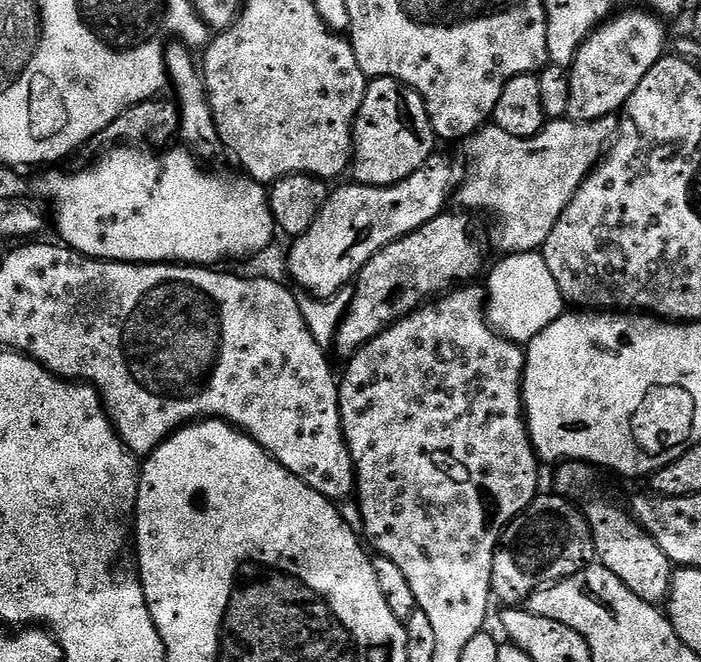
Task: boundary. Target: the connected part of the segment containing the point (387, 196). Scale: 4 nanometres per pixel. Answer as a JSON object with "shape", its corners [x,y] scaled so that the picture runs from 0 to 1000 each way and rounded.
{"shape":[[[618,233],[611,237],[611,243],[585,269],[579,269],[566,278],[558,278],[549,284],[534,284],[521,278],[496,275],[492,284],[469,289],[468,302],[459,311],[454,329],[431,355],[421,358],[415,364],[417,376],[411,381],[411,411],[417,415],[415,427],[424,437],[435,435],[438,446],[445,450],[466,450],[476,447],[482,441],[489,441],[506,424],[508,418],[539,384],[542,375],[556,372],[568,360],[596,347],[596,341],[608,341],[619,328],[628,325],[641,313],[639,295],[648,290],[648,272],[645,278],[645,248],[633,236]]]}

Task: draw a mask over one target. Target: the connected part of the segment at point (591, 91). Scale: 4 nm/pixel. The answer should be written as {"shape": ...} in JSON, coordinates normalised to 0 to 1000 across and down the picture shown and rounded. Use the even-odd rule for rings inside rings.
{"shape":[[[890,15],[883,21],[874,23],[859,36],[850,38],[849,45],[830,63],[827,74],[822,77],[822,86],[816,89],[816,100],[809,110],[810,130],[807,144],[810,147],[809,174],[817,181],[856,181],[862,175],[876,175],[889,163],[890,156],[899,148],[899,142],[904,142],[904,136],[910,130],[910,124],[916,124],[916,118],[922,118],[922,112],[933,101],[934,97],[949,83],[947,74],[947,42],[940,36],[943,32],[934,23],[922,15]]]}

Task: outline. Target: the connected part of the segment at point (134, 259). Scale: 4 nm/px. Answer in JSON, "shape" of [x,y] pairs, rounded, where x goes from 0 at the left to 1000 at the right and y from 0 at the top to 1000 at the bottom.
{"shape":[[[168,221],[116,260],[64,258],[68,261],[54,267],[46,284],[74,313],[84,361],[130,393],[157,393],[163,399],[320,402],[324,393],[348,393],[379,379],[388,369],[388,355],[397,350],[382,308],[384,285],[364,272],[335,272],[331,266],[295,260],[285,254],[291,251],[272,228],[251,222],[224,233],[191,221]]]}

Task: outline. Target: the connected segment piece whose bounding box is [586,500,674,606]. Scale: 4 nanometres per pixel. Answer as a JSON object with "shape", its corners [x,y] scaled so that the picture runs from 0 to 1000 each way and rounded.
{"shape":[[[845,755],[836,772],[836,798],[842,805],[842,822],[849,844],[876,867],[916,909],[942,915],[951,908],[953,890],[959,887],[961,853],[953,840],[927,813],[924,805],[907,790],[894,772],[877,767],[867,755]]]}

